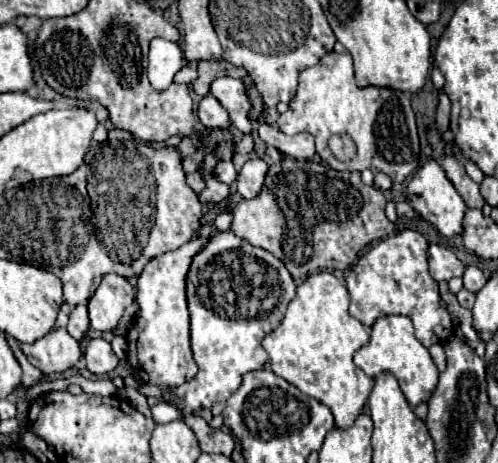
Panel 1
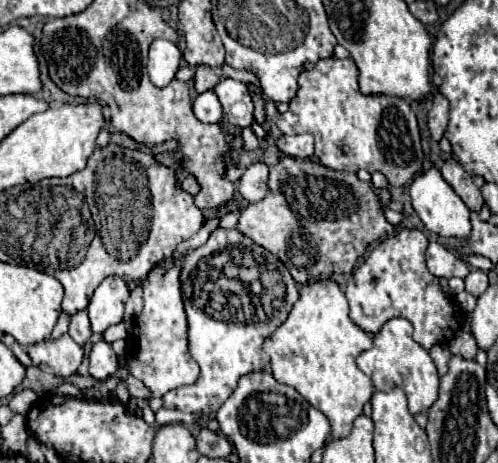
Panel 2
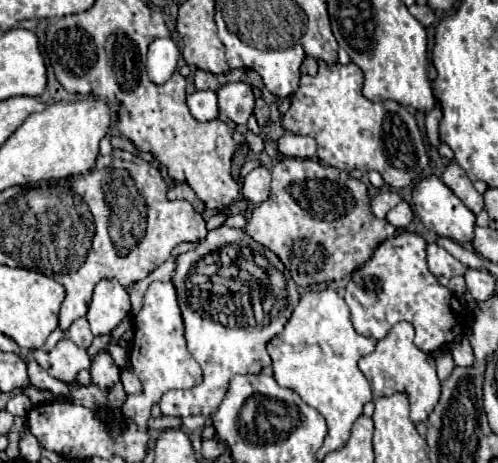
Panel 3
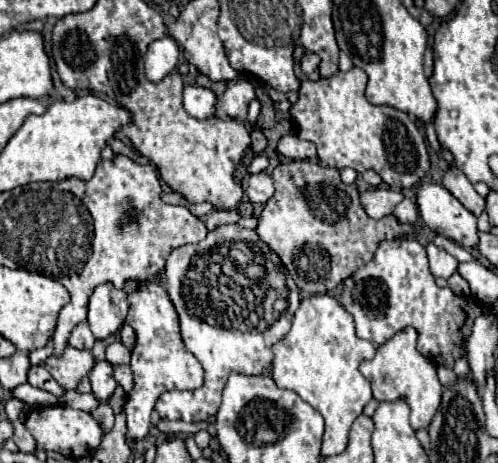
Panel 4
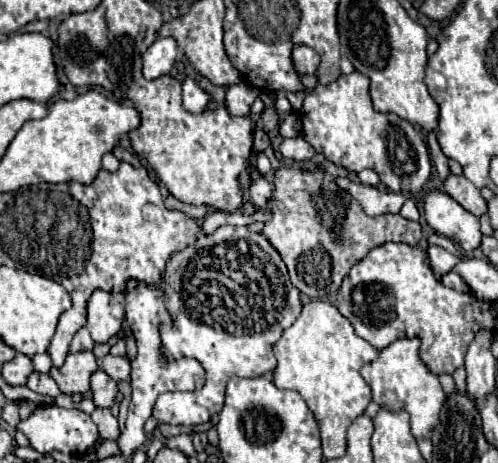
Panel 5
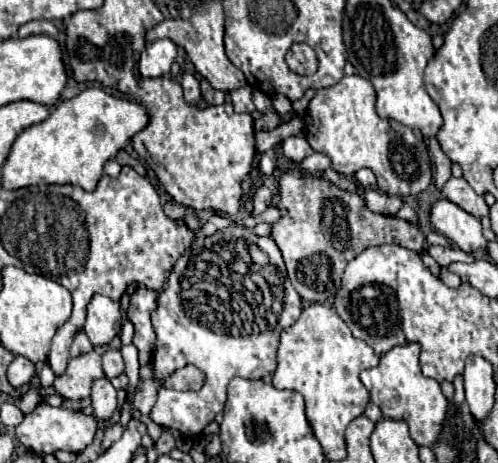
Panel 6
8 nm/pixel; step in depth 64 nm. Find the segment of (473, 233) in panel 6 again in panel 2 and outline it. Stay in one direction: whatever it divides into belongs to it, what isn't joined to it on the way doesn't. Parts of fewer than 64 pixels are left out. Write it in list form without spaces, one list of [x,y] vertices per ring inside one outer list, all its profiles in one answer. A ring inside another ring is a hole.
[[[428,168],[422,174],[418,174],[414,178],[414,182],[410,184],[410,198],[412,198],[412,206],[416,210],[416,214],[420,216],[420,220],[424,222],[424,226],[438,234],[438,236],[456,236],[456,238],[466,238],[470,232],[470,210],[466,208],[466,204],[462,202],[462,198],[454,192],[454,188],[442,178],[438,168]]]

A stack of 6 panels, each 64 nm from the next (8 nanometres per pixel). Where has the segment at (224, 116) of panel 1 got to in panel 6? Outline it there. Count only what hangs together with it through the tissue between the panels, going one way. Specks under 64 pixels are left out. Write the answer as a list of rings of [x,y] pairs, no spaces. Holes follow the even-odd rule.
[[[184,74],[182,78],[182,88],[184,88],[184,100],[188,100],[188,104],[198,106],[202,102],[202,92],[200,92],[200,82],[192,76],[192,74]]]

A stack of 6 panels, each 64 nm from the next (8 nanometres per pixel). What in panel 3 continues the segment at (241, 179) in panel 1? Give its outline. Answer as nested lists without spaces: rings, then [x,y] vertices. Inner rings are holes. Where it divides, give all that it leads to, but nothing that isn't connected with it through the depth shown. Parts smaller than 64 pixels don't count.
[[[266,166],[254,168],[242,180],[242,196],[252,204],[260,204],[270,196],[270,172],[266,170]]]

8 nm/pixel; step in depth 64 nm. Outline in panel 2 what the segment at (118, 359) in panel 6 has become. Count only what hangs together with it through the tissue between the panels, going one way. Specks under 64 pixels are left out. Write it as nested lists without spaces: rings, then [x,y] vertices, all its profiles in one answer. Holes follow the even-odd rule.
[[[128,376],[126,382],[128,382],[128,390],[130,390],[132,396],[136,396],[136,398],[150,398],[148,388],[140,380],[136,380],[134,376]]]

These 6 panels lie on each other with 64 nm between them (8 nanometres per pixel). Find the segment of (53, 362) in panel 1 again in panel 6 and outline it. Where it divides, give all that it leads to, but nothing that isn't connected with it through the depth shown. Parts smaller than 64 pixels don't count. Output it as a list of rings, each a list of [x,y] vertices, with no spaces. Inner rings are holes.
[[[92,350],[84,356],[70,358],[66,372],[54,378],[54,386],[68,400],[84,400],[90,396],[92,382],[102,376],[102,356]]]

